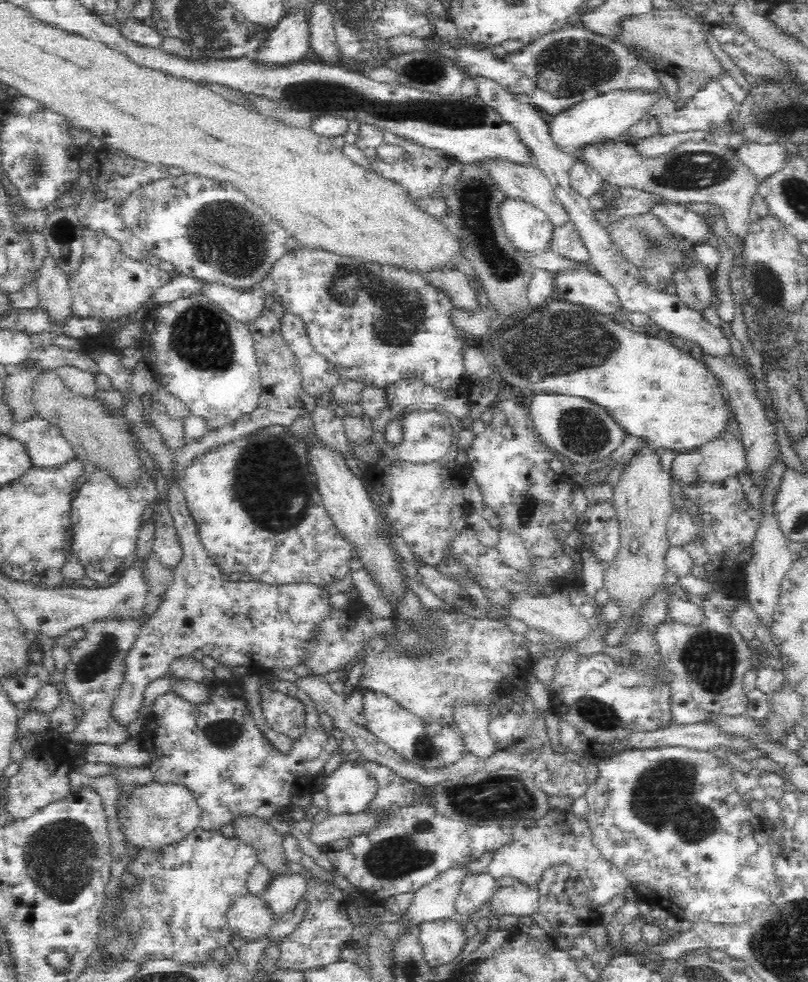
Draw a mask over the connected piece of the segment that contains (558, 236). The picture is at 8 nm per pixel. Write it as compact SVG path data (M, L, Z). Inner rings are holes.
M570 220L562 224L562 226L554 228L551 251L578 263L589 264L591 260L579 230Z

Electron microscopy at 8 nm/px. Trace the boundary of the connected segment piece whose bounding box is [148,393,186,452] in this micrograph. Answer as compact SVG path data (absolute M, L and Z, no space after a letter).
M154 393L151 394L152 402L150 404L151 424L160 434L163 445L167 446L172 452L182 448L185 445L186 433L184 433L184 421L180 417L173 417L167 411L164 405L159 404L154 399Z

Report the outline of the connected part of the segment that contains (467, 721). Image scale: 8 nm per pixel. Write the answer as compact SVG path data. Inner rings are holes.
M458 703L453 708L452 721L460 731L467 753L488 758L497 752L488 729L494 716L496 713L490 707L480 708L476 703Z

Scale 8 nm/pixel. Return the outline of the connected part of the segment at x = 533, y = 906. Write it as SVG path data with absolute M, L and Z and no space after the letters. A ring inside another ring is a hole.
M516 882L511 886L500 886L490 899L490 915L498 920L502 916L529 917L539 912L539 894L536 886Z

